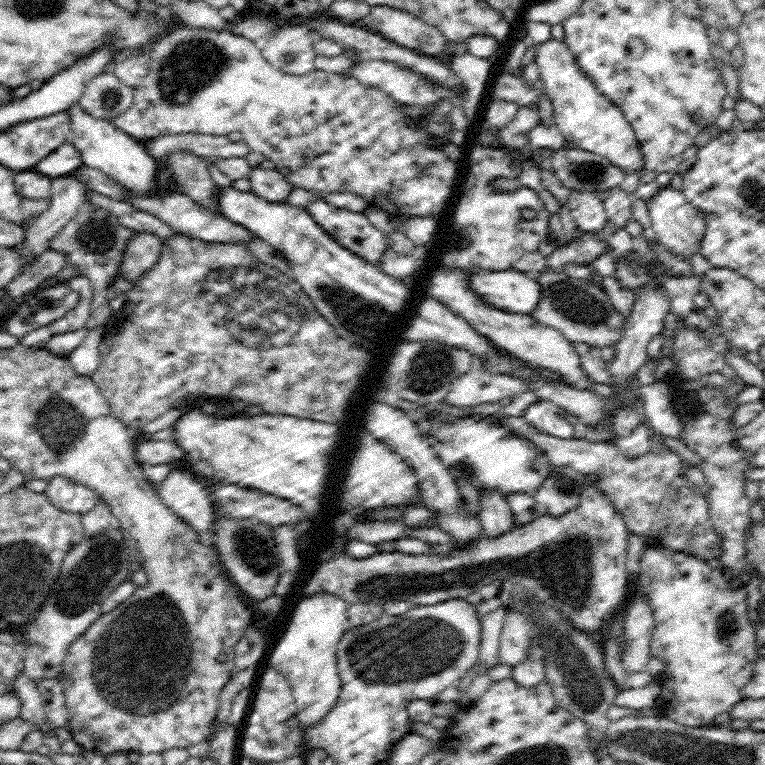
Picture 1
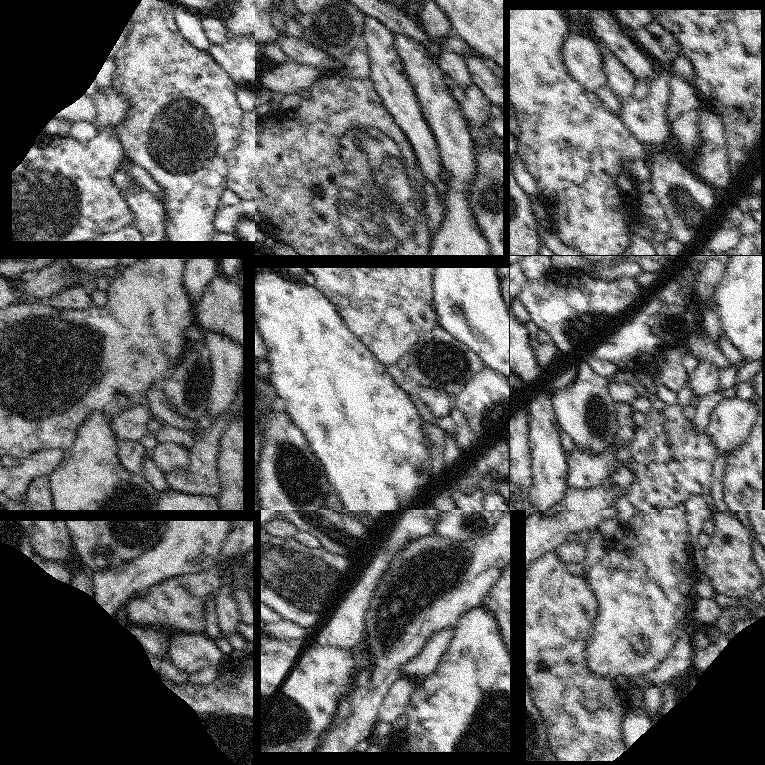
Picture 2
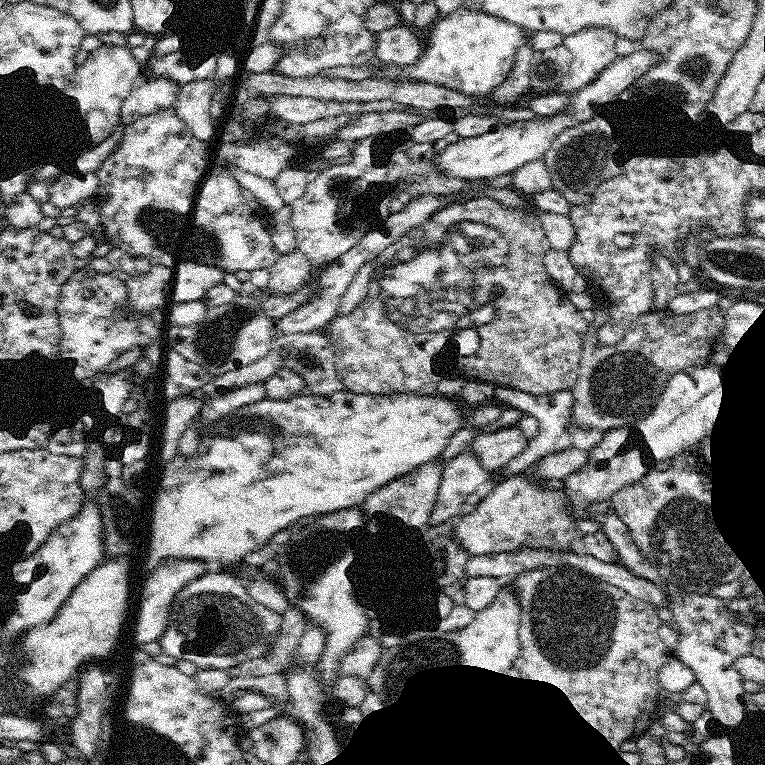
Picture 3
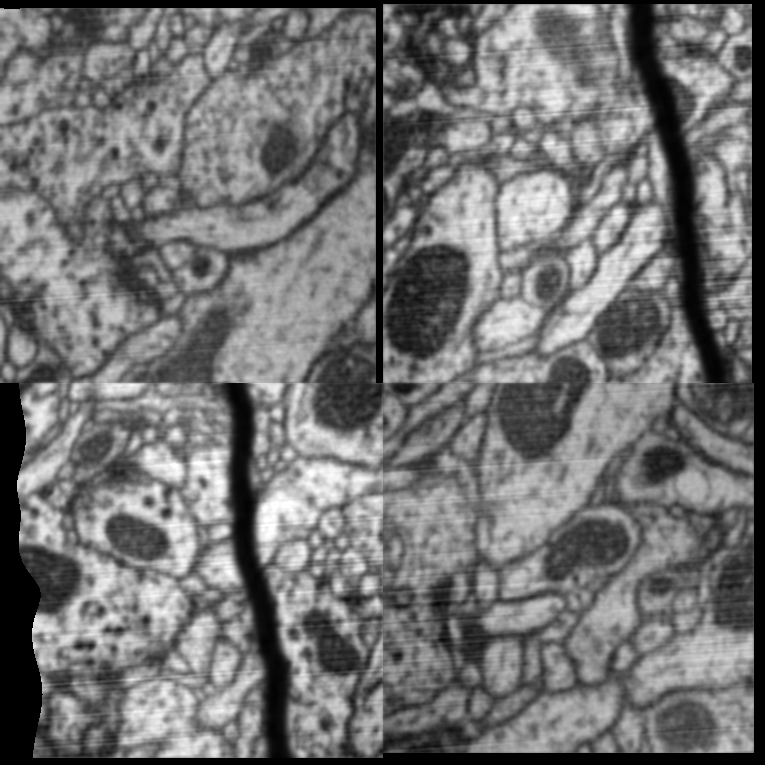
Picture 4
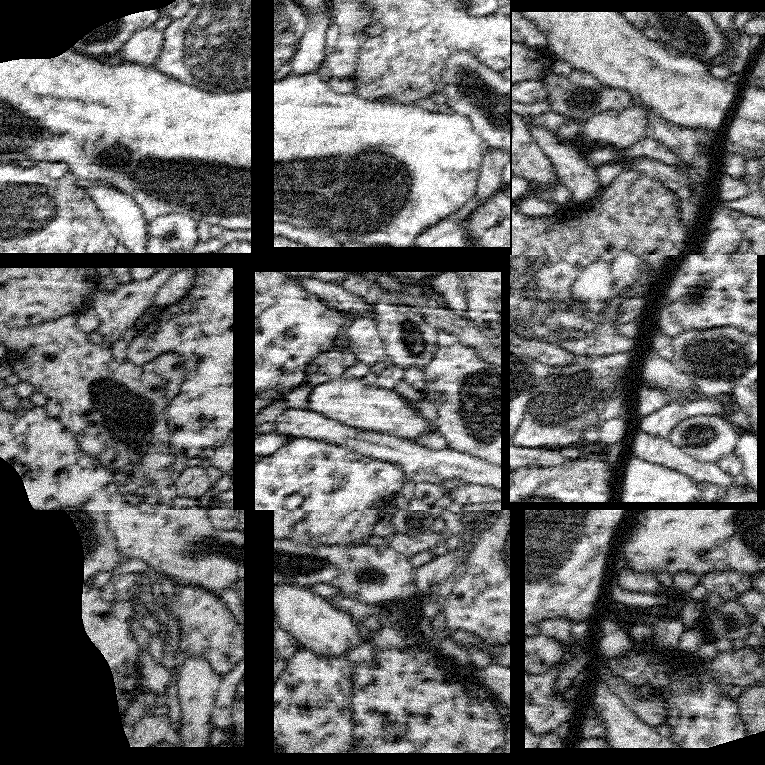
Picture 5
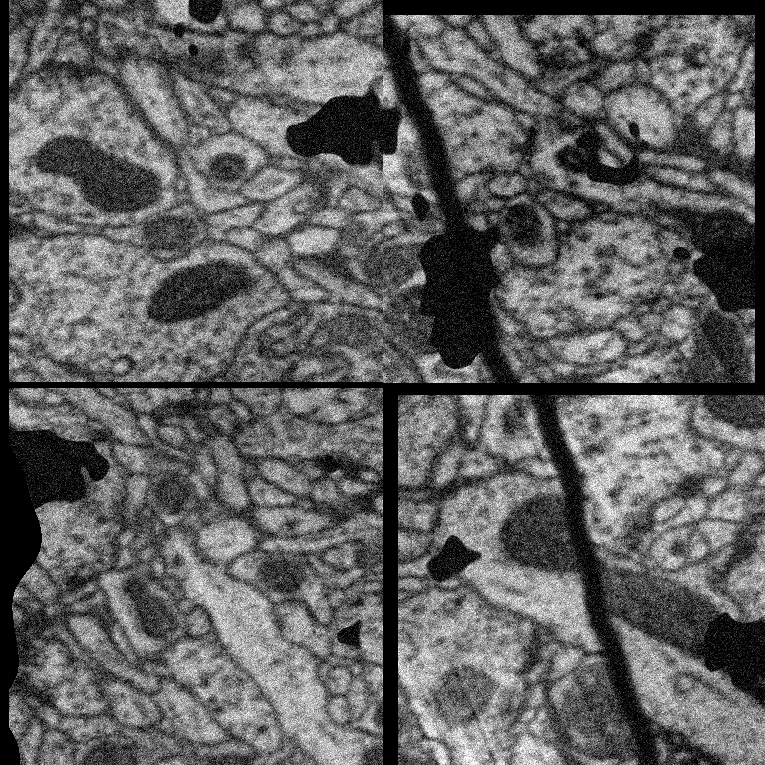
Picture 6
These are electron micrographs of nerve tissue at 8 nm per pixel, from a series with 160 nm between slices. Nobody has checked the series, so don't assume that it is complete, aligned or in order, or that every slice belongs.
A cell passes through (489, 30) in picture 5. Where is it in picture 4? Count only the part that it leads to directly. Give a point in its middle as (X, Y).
(668, 540)

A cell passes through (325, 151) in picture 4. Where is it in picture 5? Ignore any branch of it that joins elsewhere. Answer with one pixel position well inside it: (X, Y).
(126, 222)

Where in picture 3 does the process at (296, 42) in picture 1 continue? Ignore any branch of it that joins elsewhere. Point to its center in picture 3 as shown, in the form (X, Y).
(398, 46)

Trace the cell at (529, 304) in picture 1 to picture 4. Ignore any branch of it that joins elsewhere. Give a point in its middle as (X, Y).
(373, 727)

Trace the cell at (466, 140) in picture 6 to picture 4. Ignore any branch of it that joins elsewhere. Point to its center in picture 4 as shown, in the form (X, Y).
(549, 52)

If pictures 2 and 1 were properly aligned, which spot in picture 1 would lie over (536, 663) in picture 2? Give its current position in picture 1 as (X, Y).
(696, 540)

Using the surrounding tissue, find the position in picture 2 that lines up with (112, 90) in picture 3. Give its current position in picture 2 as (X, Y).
(747, 268)

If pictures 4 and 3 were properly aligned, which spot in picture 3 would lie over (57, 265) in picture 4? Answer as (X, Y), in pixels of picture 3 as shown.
(133, 350)

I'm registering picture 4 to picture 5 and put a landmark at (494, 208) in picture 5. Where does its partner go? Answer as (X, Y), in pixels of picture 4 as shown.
(470, 516)

